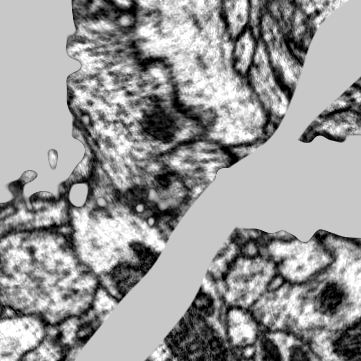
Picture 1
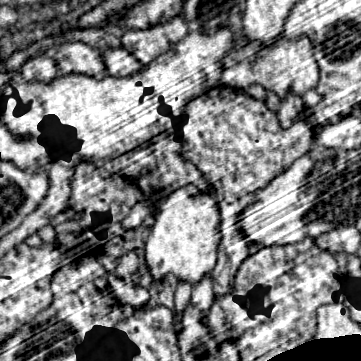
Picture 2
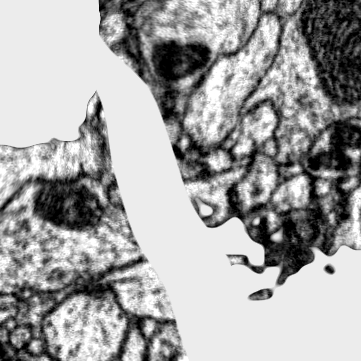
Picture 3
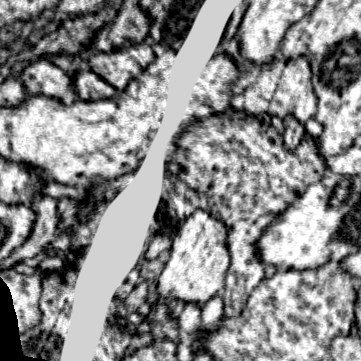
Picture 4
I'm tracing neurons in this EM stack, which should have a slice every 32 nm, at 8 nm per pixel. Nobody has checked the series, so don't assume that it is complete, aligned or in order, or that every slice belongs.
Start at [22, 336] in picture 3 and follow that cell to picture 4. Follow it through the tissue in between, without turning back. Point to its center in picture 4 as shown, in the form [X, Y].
[137, 298]

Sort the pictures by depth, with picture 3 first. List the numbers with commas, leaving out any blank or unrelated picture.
3, 1, 2, 4

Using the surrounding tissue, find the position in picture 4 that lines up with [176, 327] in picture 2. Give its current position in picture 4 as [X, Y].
[182, 356]

